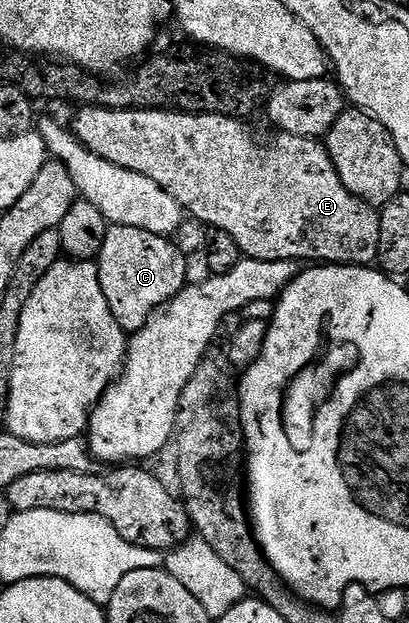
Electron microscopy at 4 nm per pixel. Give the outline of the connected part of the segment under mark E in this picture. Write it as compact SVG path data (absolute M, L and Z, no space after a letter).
M81 106L78 109L78 114L73 118L73 124L71 124L71 131L77 139L89 149L92 154L99 156L103 160L107 160L111 164L115 164L119 168L127 168L131 172L139 172L139 176L150 177L151 180L159 184L159 188L169 193L171 197L177 201L184 213L191 219L198 218L205 226L211 227L214 231L221 231L226 233L227 236L231 236L231 239L235 240L235 244L238 245L240 253L247 258L254 258L255 260L267 260L268 262L274 262L275 260L283 260L284 262L296 262L298 264L332 264L334 266L368 266L376 263L377 253L379 252L379 220L381 219L380 213L374 207L368 206L363 200L359 200L353 195L350 190L345 187L343 180L339 180L339 172L335 168L335 164L331 160L328 150L325 148L324 141L315 138L304 138L303 136L291 136L290 134L278 133L277 138L264 138L261 134L256 134L255 131L249 127L242 119L228 118L226 114L186 114L176 108L170 108L168 110L106 110L100 106Z

